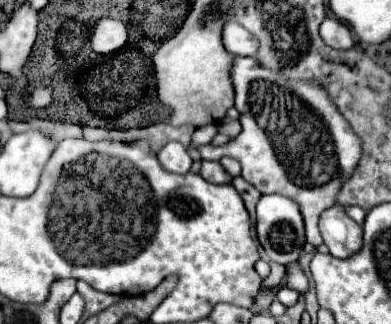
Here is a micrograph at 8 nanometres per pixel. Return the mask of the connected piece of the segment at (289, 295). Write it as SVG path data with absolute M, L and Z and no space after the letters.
M283 287L283 289L279 289L277 299L279 299L279 301L285 305L285 307L291 307L291 305L295 305L295 303L297 303L297 299L299 299L299 291Z

